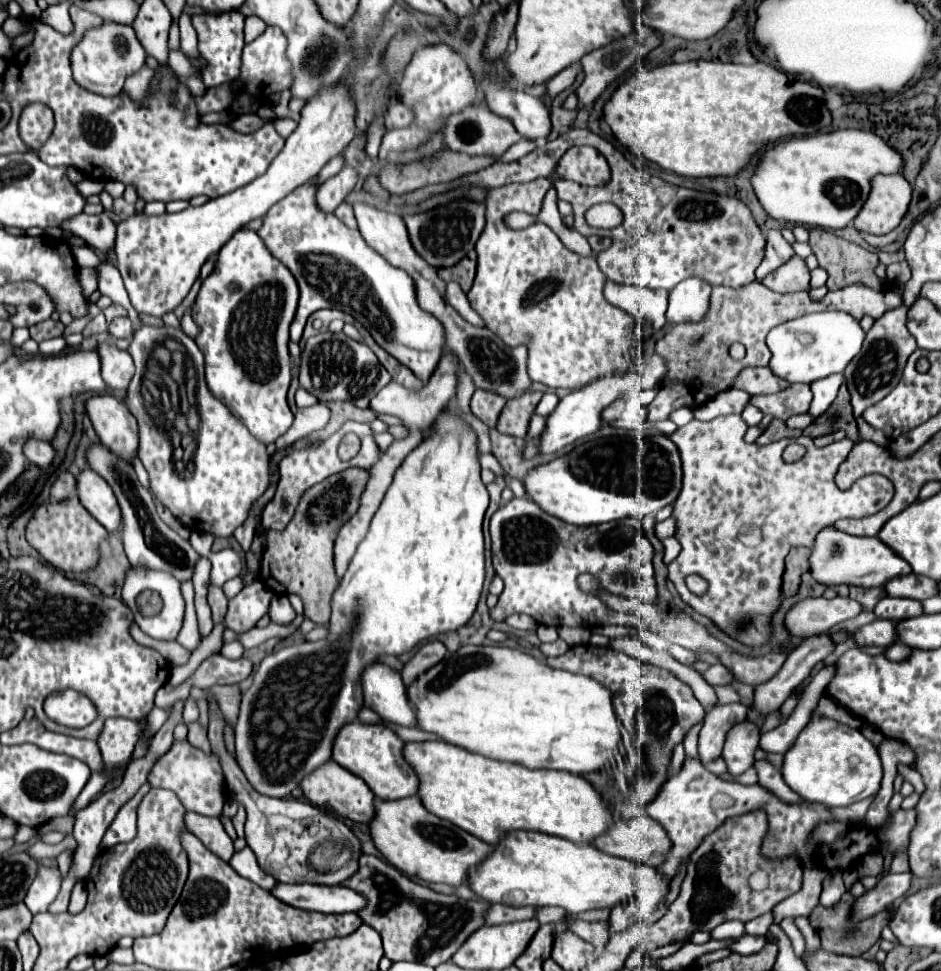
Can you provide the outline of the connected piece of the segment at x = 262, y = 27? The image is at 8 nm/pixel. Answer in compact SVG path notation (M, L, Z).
M248 17L246 19L246 31L244 31L244 35L246 35L246 43L250 43L250 41L254 41L256 37L260 37L264 31L266 31L266 23L264 21L260 21L258 17Z

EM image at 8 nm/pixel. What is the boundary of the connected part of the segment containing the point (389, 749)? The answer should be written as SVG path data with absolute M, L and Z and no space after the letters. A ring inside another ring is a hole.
M350 723L350 727L342 727L336 737L336 747L332 749L332 759L354 775L362 777L372 793L382 801L396 801L404 797L418 795L418 773L404 759L404 741L386 725L366 725L366 723Z

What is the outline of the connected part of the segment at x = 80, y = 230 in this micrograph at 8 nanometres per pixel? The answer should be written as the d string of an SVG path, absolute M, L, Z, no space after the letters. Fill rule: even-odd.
M80 213L76 215L76 219L72 219L72 223L64 223L62 229L72 231L74 235L82 237L86 241L86 245L102 251L108 261L116 267L116 223L106 215L86 215Z

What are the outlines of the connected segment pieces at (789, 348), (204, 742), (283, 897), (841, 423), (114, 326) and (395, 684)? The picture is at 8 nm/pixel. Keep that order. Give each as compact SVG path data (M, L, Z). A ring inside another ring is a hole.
M844 311L810 313L774 327L768 333L768 347L772 351L772 371L790 383L812 383L828 377L830 373L842 373L846 365L860 353L864 341L864 329L860 321Z
M192 723L188 727L188 741L194 745L194 747L200 747L204 753L210 753L210 743L208 743L208 737L206 737L206 729L200 727L198 723Z
M276 885L276 891L272 891L280 901L298 907L298 909L308 909L308 911L320 911L320 913L358 913L362 911L368 901L362 893L352 891L350 887L334 885L334 887L324 887L324 885Z
M842 383L838 397L834 399L832 407L828 407L828 411L820 417L816 417L806 429L804 435L808 437L820 437L820 435L828 435L836 429L844 429L846 435L852 441L858 441L858 429L856 429L856 421L852 415L852 405L850 405L850 393L846 389L846 385Z
M116 317L110 325L108 331L116 337L116 339L132 339L132 321L128 317Z
M376 663L376 667L364 671L364 699L366 707L380 713L384 721L402 727L418 727L416 709L406 695L400 673L388 665Z

